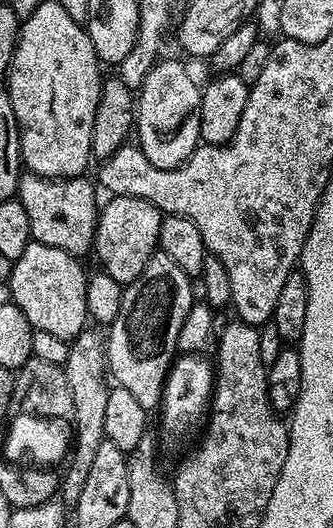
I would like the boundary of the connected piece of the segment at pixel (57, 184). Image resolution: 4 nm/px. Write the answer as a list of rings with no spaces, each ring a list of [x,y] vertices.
[[[27,171],[20,174],[20,185],[16,188],[16,197],[26,207],[30,218],[32,240],[46,247],[58,247],[71,257],[83,258],[83,253],[91,254],[96,243],[96,220],[100,217],[98,201],[96,205],[95,184],[87,181],[87,176],[43,177]]]

